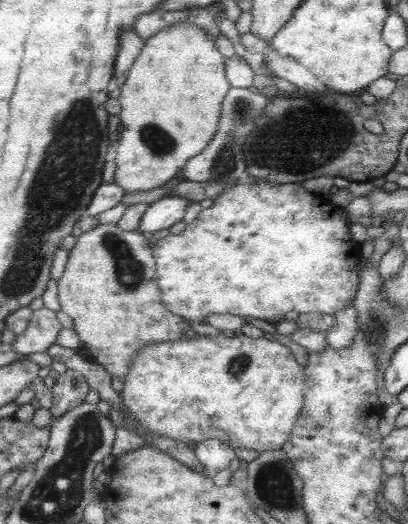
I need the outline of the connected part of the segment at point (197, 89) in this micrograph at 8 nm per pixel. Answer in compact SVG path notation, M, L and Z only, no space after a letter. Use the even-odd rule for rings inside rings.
M174 23L144 40L140 53L124 73L126 78L119 86L120 93L117 97L120 131L111 149L116 166L112 179L123 193L150 191L161 187L179 175L187 159L203 151L216 131L220 102L229 88L224 62L212 37L194 24Z

